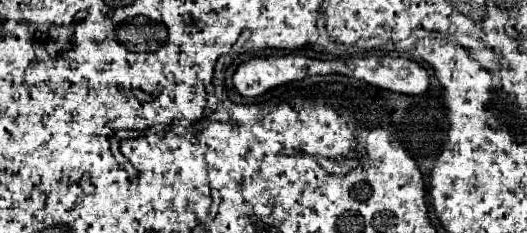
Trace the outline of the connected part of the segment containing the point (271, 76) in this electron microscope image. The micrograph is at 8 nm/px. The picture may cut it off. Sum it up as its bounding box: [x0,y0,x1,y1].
[234,55,324,97]

